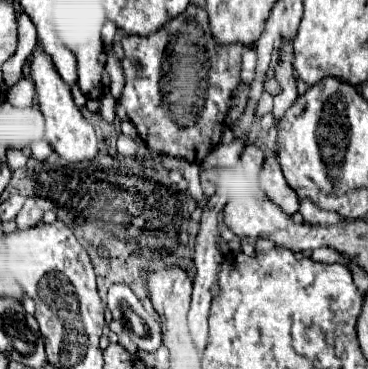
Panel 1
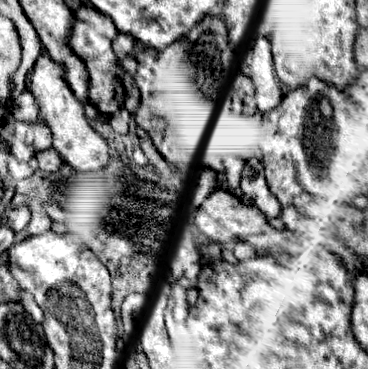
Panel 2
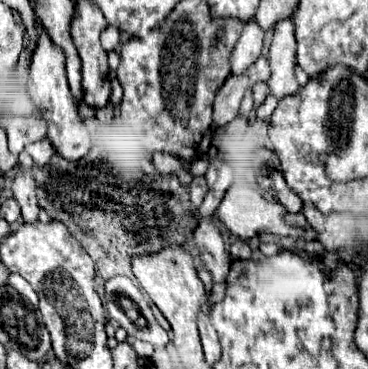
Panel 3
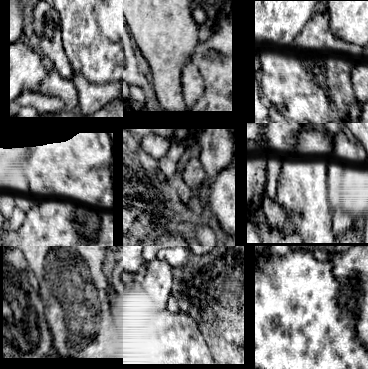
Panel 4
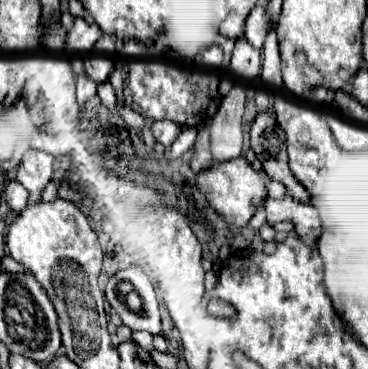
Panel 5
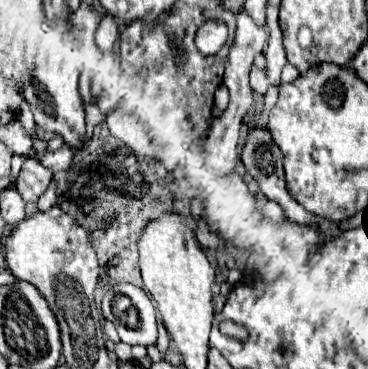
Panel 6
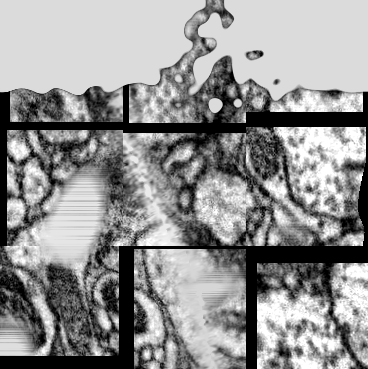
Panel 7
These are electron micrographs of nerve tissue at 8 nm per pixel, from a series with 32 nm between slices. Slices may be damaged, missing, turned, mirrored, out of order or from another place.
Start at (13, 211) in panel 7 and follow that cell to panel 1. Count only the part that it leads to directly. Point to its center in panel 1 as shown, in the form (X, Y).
(8, 211)

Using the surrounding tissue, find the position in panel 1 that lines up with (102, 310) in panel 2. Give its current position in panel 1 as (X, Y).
(89, 297)

